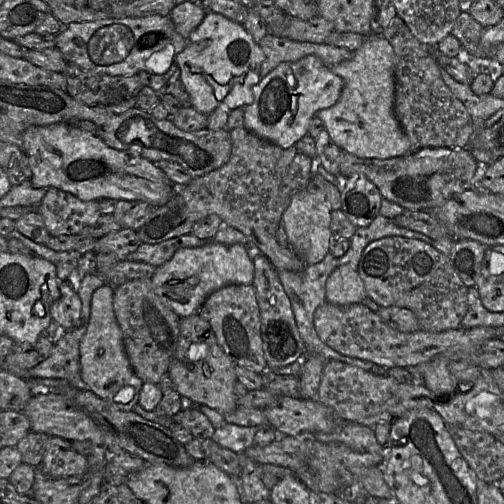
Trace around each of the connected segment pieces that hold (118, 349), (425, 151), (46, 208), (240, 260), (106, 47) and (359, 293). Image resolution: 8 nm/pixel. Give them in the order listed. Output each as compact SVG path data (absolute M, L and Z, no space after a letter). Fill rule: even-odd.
M110 285L98 288L92 295L91 313L87 330L80 341L80 373L88 390L112 406L133 411L139 404L142 380L134 373L123 343L123 334L113 308L113 290Z
M422 148L387 159L360 158L342 151L340 177L362 173L378 187L383 198L409 210L433 210L465 190L480 189L490 164L478 161L469 149Z
M47 188L37 211L51 236L80 235L101 216L99 200L82 200L57 188Z
M210 241L203 246L178 249L169 261L156 267L151 283L153 291L160 300L180 318L186 318L197 314L206 298L212 292L230 284L252 284L253 278L253 261L241 244L224 245L215 241Z
M169 16L114 17L64 26L56 34L55 48L67 63L73 63L86 71L111 76L132 76L140 71L153 74L167 72L187 42L175 32Z
M348 264L337 267L326 282L326 301L336 305L362 303L367 297L358 269Z

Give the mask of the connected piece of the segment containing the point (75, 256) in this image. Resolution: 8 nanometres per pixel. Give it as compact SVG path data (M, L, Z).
M16 228L8 237L13 237L21 241L29 248L34 255L42 257L51 262L56 267L57 278L61 281L68 281L72 272L77 269L80 253L72 250L66 252L58 252L48 248L44 244L39 244L21 234Z

